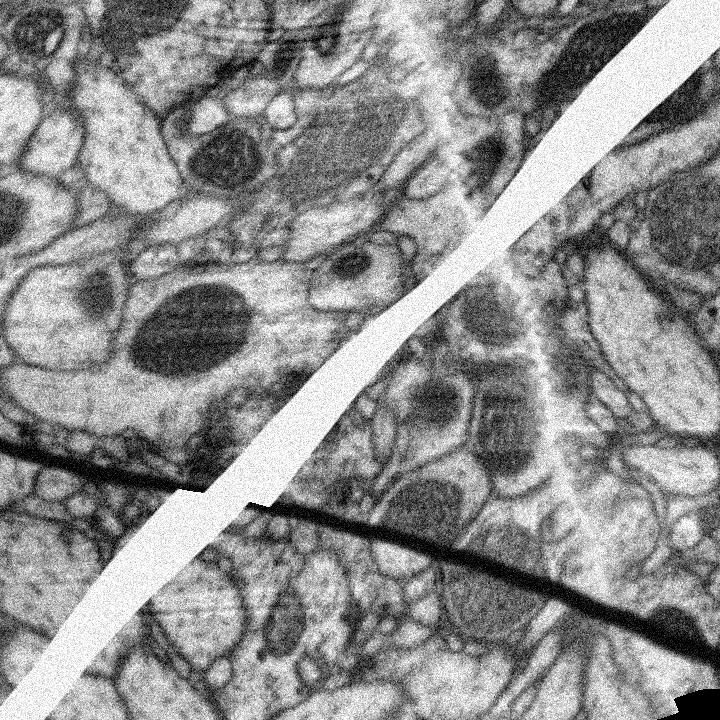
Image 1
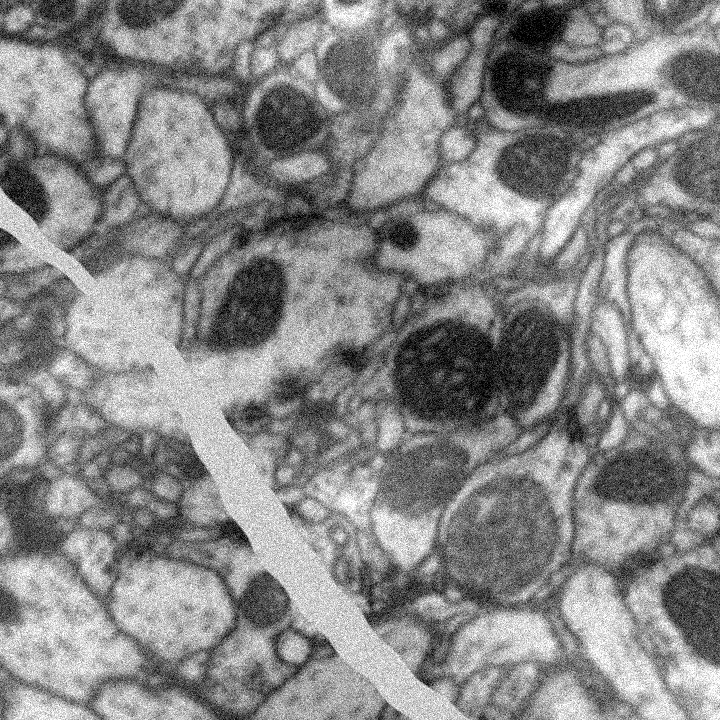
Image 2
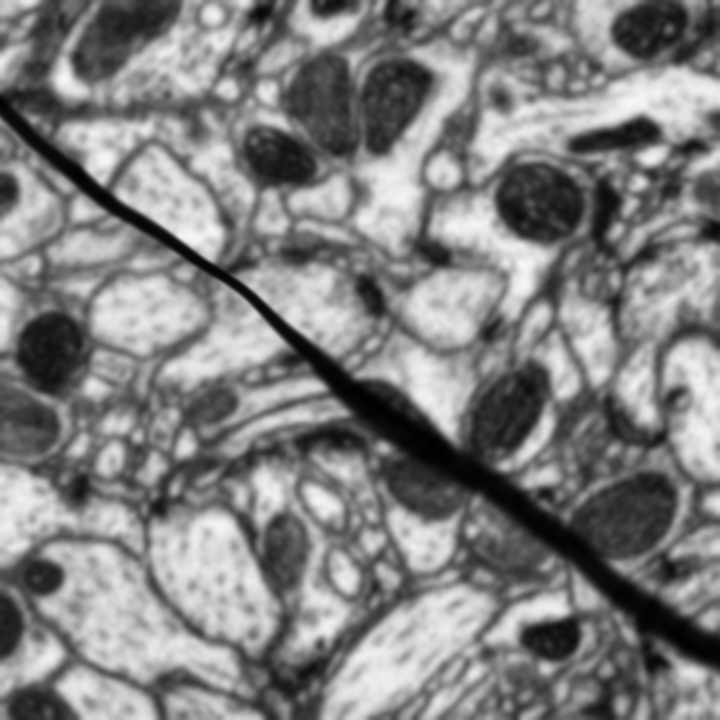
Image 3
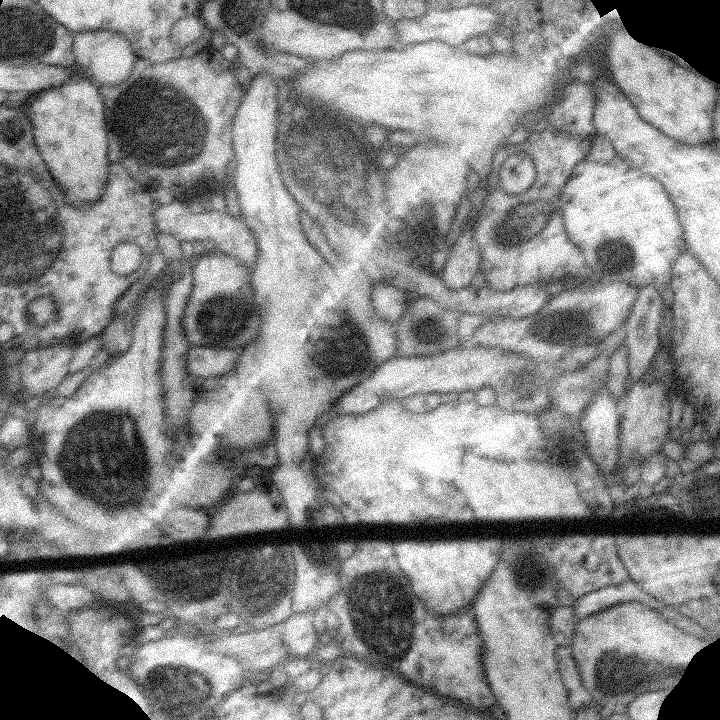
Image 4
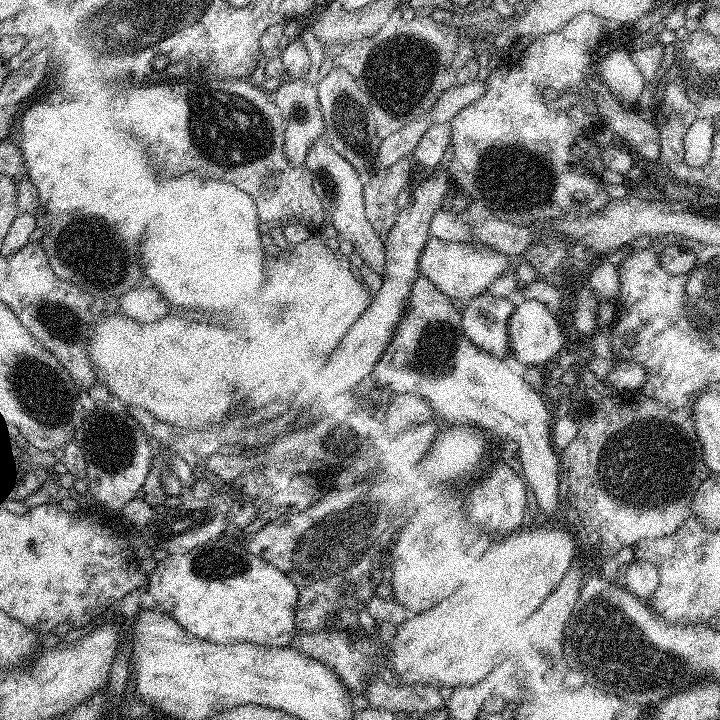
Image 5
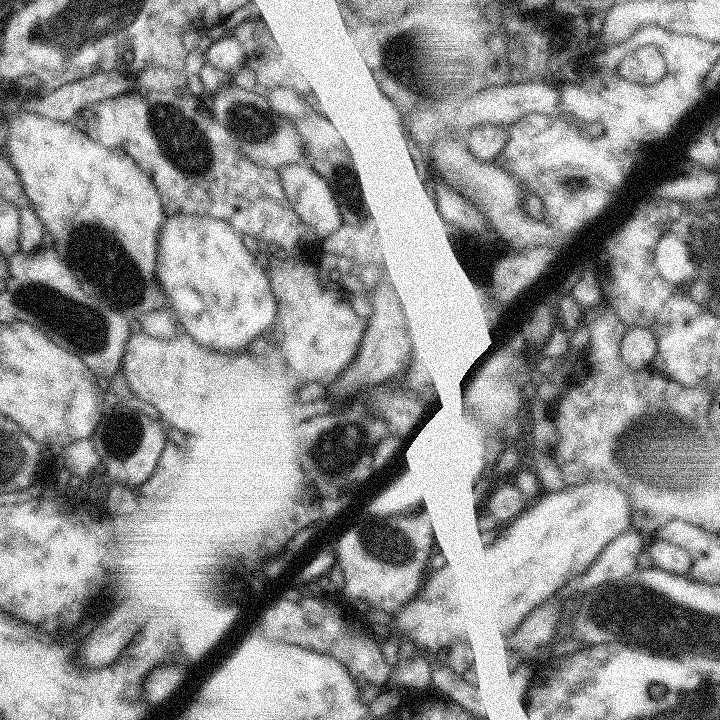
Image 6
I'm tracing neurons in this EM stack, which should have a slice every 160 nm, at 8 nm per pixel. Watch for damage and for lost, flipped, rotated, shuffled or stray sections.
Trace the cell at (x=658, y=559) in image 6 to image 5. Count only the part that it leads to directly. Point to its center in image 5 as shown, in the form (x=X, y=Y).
(x=642, y=580)

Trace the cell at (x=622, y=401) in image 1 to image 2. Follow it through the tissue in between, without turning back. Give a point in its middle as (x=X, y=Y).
(x=607, y=321)

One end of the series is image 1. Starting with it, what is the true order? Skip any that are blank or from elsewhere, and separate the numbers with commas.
1, 2, 3, 4, 5, 6

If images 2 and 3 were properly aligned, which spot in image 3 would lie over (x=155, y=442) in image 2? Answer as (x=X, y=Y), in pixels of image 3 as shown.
(x=174, y=403)

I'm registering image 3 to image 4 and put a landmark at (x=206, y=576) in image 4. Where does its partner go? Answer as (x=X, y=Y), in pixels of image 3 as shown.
(x=369, y=81)

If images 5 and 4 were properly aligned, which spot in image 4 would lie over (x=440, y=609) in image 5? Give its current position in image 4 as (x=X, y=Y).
(x=426, y=133)

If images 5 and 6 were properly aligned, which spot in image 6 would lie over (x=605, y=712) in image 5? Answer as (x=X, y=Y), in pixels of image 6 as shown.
(x=670, y=678)

